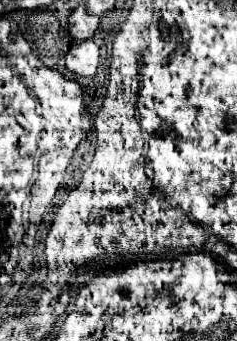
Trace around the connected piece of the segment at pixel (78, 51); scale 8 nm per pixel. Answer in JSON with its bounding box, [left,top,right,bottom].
[65,40,99,78]

